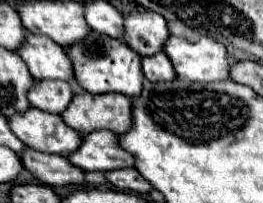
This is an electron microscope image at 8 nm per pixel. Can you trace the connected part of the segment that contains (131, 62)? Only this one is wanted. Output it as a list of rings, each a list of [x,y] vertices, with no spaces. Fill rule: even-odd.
[[[91,32],[83,42],[73,44],[67,50],[73,68],[75,68],[75,78],[91,94],[107,94],[107,92],[121,92],[127,96],[137,96],[143,90],[145,74],[141,70],[141,54],[135,50],[129,50],[123,40],[109,38],[99,32]]]

